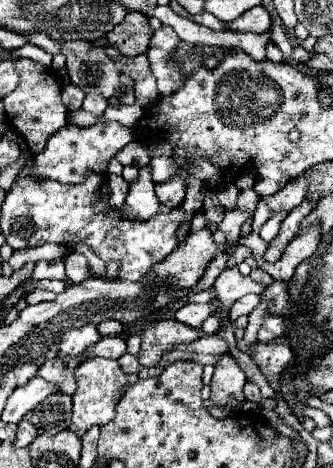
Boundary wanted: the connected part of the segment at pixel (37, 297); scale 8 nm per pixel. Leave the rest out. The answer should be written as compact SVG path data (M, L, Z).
M35 289L33 293L27 295L27 305L35 305L35 303L43 303L43 301L53 301L55 295L51 291L43 291L43 289Z

